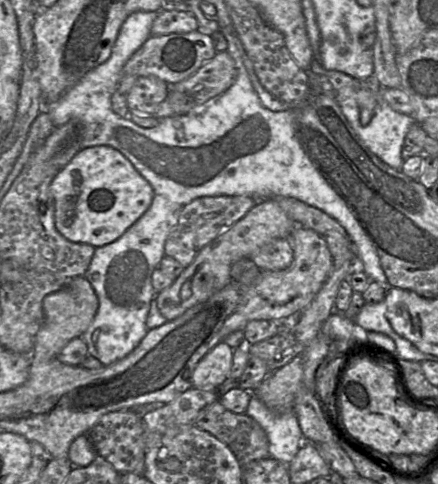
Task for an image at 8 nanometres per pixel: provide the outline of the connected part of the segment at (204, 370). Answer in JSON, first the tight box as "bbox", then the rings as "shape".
{"bbox":[192,343,233,390],"shape":[[[218,343],[196,365],[192,375],[192,387],[202,390],[219,389],[228,379],[232,365],[233,348]]]}

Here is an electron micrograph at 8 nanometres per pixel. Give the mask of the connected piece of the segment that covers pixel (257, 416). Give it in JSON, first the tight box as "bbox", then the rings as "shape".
{"bbox":[245,393,303,464],"shape":[[[254,393],[245,414],[256,420],[265,431],[270,457],[289,464],[303,443],[303,433],[295,412],[274,412]]]}

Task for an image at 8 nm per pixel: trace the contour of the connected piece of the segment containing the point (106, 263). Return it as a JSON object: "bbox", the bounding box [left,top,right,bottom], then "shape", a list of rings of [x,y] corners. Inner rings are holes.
{"bbox":[42,11,390,366],"shape":[[[138,11],[134,12],[131,15],[129,15],[126,20],[123,22],[119,33],[117,35],[116,41],[114,43],[114,46],[112,48],[112,52],[110,57],[102,64],[96,66],[92,70],[90,70],[78,83],[76,83],[73,87],[68,89],[58,100],[55,102],[44,106],[42,111],[47,111],[50,119],[53,122],[54,127],[61,126],[68,122],[70,119],[77,119],[79,120],[84,127],[83,130],[83,136],[81,141],[81,149],[92,147],[92,146],[98,146],[98,145],[107,145],[110,147],[113,147],[114,149],[121,152],[137,169],[137,171],[151,184],[154,190],[154,197],[153,201],[150,205],[150,207],[147,209],[147,211],[132,225],[124,234],[119,237],[114,242],[111,242],[109,244],[106,244],[104,246],[95,247],[95,252],[92,257],[92,260],[90,262],[90,265],[85,273],[86,279],[90,282],[93,289],[96,292],[96,295],[98,297],[98,310],[97,313],[90,324],[90,326],[87,328],[87,330],[83,333],[81,336],[84,341],[87,344],[88,347],[88,354],[97,358],[103,366],[110,365],[120,359],[123,359],[128,354],[130,354],[141,342],[141,340],[146,335],[148,328],[146,325],[146,319],[149,313],[151,301],[153,297],[156,297],[156,292],[152,286],[152,273],[153,271],[158,268],[159,263],[163,256],[165,255],[165,242],[168,237],[168,234],[172,227],[177,222],[178,216],[182,210],[182,208],[191,202],[192,200],[198,198],[198,197],[204,197],[204,196],[218,196],[218,195],[230,195],[230,196],[236,196],[236,195],[244,195],[244,196],[250,196],[252,198],[255,198],[257,200],[260,199],[268,199],[273,196],[287,196],[287,197],[293,197],[296,199],[299,199],[311,206],[314,206],[324,213],[328,214],[332,218],[336,219],[346,230],[348,237],[352,240],[354,243],[354,252],[358,256],[358,258],[362,261],[362,269],[364,269],[364,272],[367,274],[367,276],[370,278],[370,280],[374,280],[382,284],[386,289],[390,288],[390,285],[387,280],[387,276],[381,266],[379,255],[377,253],[376,248],[373,246],[373,243],[369,238],[366,238],[366,235],[361,228],[361,225],[359,221],[357,220],[356,216],[353,214],[352,210],[349,209],[349,207],[346,205],[344,200],[338,195],[338,193],[334,190],[334,188],[329,184],[329,182],[325,179],[325,177],[320,173],[320,171],[314,166],[314,164],[311,162],[309,157],[306,155],[304,150],[302,149],[300,143],[298,142],[296,136],[295,136],[295,129],[294,129],[294,115],[291,110],[282,110],[282,111],[273,111],[266,108],[260,101],[258,95],[256,94],[249,75],[247,73],[247,70],[244,67],[243,63],[243,54],[244,50],[242,48],[241,42],[239,38],[237,37],[236,32],[231,33],[228,29],[222,28],[220,31],[224,34],[226,40],[227,40],[227,50],[226,52],[229,53],[229,55],[233,58],[238,74],[236,81],[234,84],[224,93],[221,95],[208,100],[206,103],[204,103],[201,106],[198,106],[191,111],[189,111],[186,114],[183,115],[174,115],[170,117],[165,117],[159,120],[157,126],[153,128],[143,128],[135,123],[133,123],[129,117],[120,117],[114,111],[111,107],[111,98],[112,94],[117,90],[117,86],[120,83],[121,80],[121,72],[125,65],[125,63],[131,58],[131,56],[141,48],[141,46],[151,37],[151,27],[152,23],[157,17],[158,12],[149,12],[149,11]]]}

